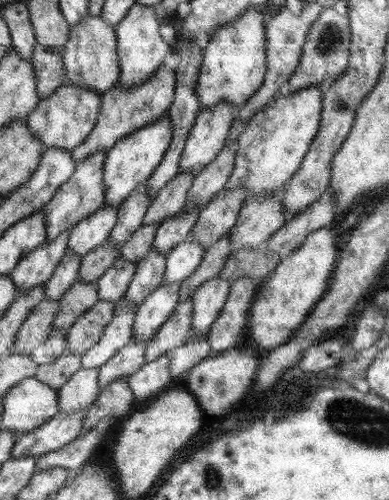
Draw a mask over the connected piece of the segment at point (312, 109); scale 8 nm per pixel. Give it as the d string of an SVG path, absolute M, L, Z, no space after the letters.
M313 85L287 96L276 96L249 120L245 132L235 140L237 159L225 190L243 186L248 196L282 193L287 181L301 167L307 150L321 126L320 85Z

